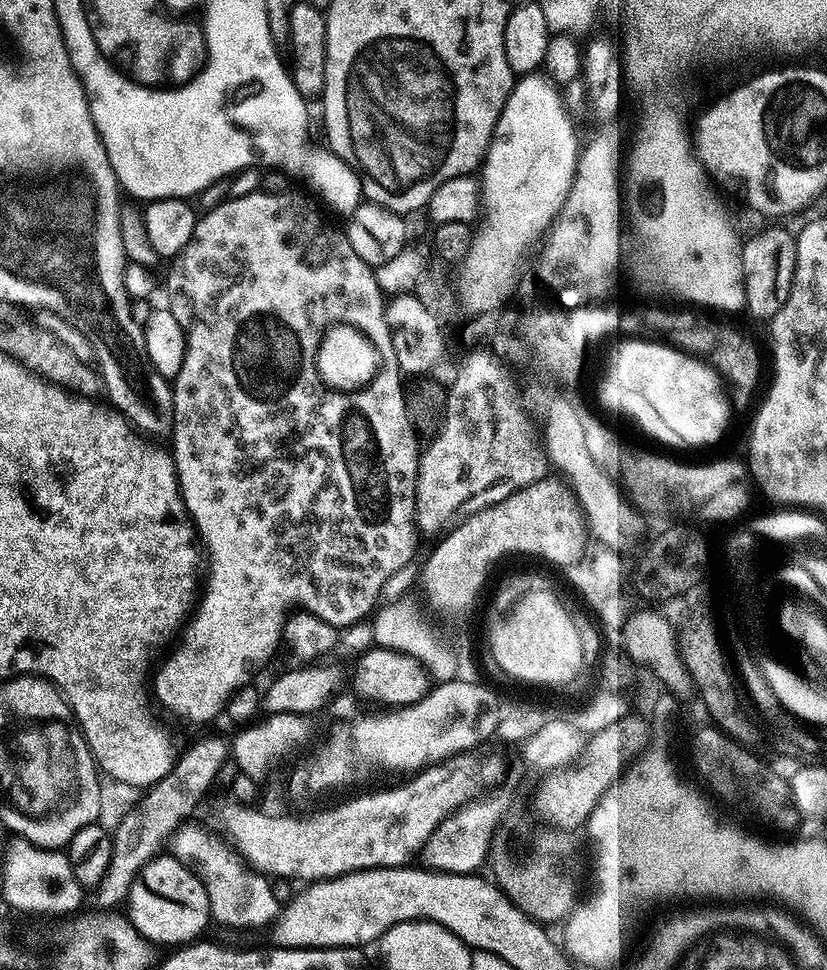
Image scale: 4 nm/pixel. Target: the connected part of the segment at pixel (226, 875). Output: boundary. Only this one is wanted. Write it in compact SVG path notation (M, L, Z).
M181 826L176 829L170 844L171 855L181 860L202 882L210 906L210 917L215 923L217 920L224 928L267 929L279 916L282 904L274 898L269 877L249 870L223 843L220 845L196 828Z

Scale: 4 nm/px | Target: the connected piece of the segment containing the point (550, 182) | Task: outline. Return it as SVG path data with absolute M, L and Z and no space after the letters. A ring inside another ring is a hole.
M524 74L513 83L512 93L506 98L506 106L494 126L488 153L484 155L481 176L478 176L482 200L486 205L485 224L474 236L478 243L491 244L494 240L492 234L496 234L497 243L508 250L518 250L539 239L545 227L556 221L556 215L562 210L577 178L576 160L582 144L576 141L574 125L561 89L547 75Z

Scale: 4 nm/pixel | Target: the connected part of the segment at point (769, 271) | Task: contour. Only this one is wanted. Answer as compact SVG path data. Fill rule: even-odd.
M764 228L757 236L743 241L740 257L744 271L744 303L747 311L752 311L758 319L764 320L764 322L771 321L772 316L778 314L778 310L782 310L782 306L790 294L790 286L794 278L794 266L796 265L795 235L791 231L788 233L784 228Z

